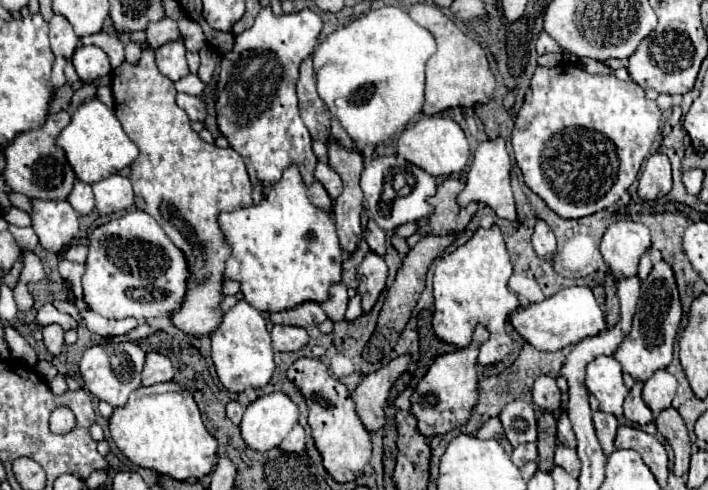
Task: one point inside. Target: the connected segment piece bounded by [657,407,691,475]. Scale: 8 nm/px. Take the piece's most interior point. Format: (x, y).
(671, 426)

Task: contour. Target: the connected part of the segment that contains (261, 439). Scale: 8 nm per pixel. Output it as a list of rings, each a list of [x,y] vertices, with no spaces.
[[[277,391],[255,399],[243,413],[241,435],[251,449],[269,451],[277,447],[299,419],[299,407],[289,395]]]

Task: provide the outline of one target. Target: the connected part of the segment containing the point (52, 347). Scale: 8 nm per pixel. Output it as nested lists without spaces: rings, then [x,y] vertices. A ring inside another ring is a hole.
[[[45,325],[43,327],[43,341],[45,341],[45,347],[47,347],[47,351],[53,355],[53,357],[57,357],[59,353],[61,353],[61,349],[63,349],[63,329],[59,327],[59,325]]]

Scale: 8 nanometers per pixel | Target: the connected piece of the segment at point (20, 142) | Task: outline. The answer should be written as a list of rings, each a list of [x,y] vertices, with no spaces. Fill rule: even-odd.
[[[57,111],[49,115],[47,123],[41,129],[21,133],[13,139],[13,143],[5,147],[7,167],[3,171],[3,177],[5,183],[11,187],[11,191],[23,193],[31,199],[67,199],[75,183],[75,173],[67,163],[63,151],[55,147],[55,139],[59,137],[61,129],[69,125],[69,121],[71,115],[67,111]]]

